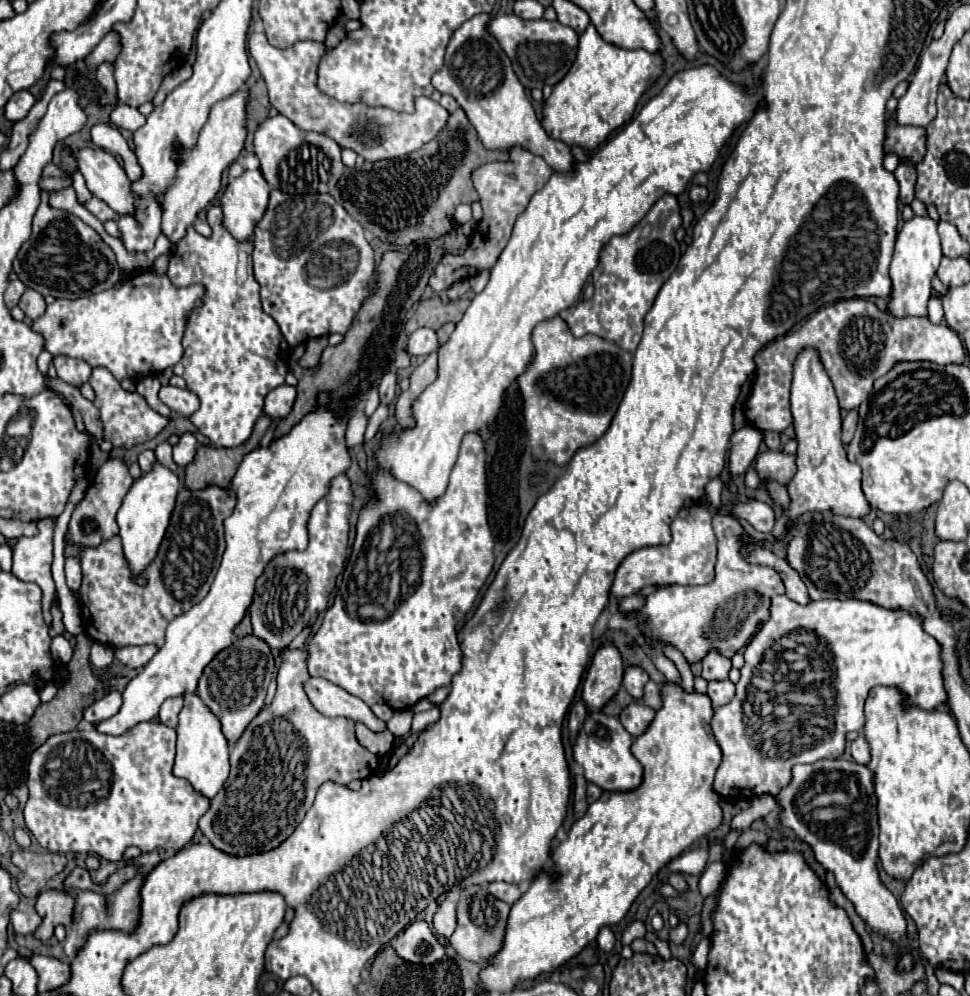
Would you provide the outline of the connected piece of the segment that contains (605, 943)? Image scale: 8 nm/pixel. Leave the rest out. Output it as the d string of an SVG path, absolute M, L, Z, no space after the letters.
M603 927L603 929L599 931L599 935L597 935L597 943L599 943L599 947L601 947L603 951L607 951L607 953L613 949L613 945L615 945L615 937L613 937L613 933L611 933L609 927Z

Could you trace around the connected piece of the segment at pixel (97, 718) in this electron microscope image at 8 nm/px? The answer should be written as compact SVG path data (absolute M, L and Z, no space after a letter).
M115 689L107 691L107 695L103 699L95 701L91 707L85 709L85 717L83 719L89 725L97 725L101 721L107 721L107 719L111 719L113 715L119 713L121 703L123 703L123 699L121 699L119 691L115 691Z

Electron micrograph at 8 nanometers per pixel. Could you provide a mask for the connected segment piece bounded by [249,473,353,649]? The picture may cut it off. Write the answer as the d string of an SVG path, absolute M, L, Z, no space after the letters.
M341 473L331 479L329 493L309 513L309 547L305 551L285 551L275 555L259 575L249 615L253 623L253 635L265 639L269 647L287 647L307 625L315 623L321 611L325 611L329 595L335 587L335 579L345 563L351 503L351 481L345 473Z

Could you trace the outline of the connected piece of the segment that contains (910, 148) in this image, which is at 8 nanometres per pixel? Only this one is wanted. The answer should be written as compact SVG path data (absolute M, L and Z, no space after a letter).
M891 113L887 119L883 149L885 153L895 153L899 157L899 163L917 165L925 157L925 151L927 151L925 127L899 125L895 113Z

